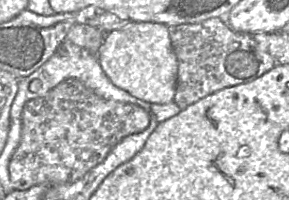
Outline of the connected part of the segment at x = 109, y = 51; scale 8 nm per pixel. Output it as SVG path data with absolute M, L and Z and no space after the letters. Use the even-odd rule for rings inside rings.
M133 22L121 29L106 32L97 58L110 81L133 97L153 104L167 104L173 101L178 62L166 25Z

